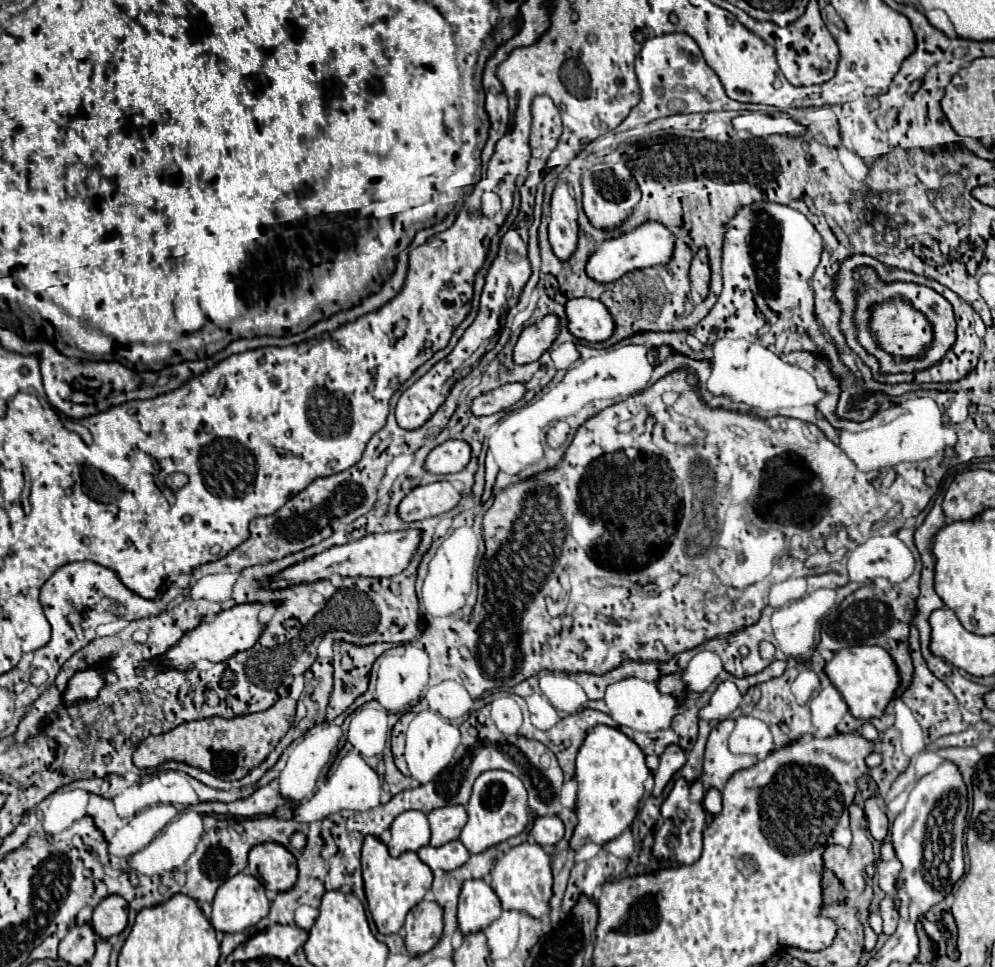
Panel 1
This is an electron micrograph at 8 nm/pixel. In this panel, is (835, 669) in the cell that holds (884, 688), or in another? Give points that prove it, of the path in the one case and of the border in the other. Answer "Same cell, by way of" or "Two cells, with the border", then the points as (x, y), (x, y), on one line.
Same cell, by way of (861, 666)

